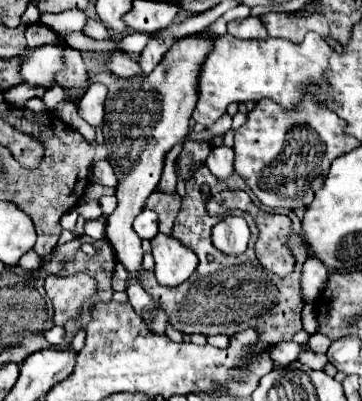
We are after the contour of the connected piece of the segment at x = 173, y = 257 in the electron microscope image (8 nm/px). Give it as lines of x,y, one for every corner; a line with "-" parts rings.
158,233
150,243
154,255
154,275
160,285
178,287
194,273
198,257
174,237

